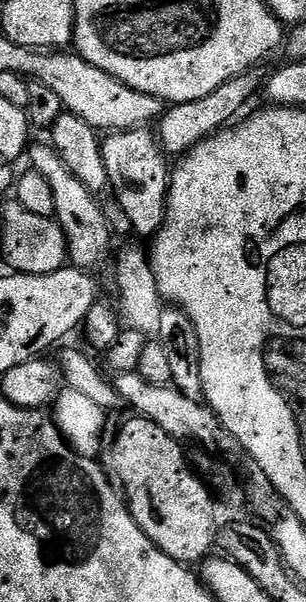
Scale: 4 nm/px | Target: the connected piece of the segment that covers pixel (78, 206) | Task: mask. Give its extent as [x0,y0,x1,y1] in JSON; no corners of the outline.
[28,145,110,272]

